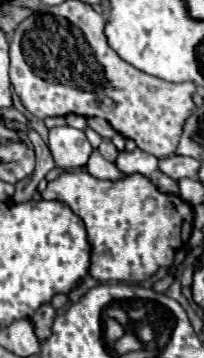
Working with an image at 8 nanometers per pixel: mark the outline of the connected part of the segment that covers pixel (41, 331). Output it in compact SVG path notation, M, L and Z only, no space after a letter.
M45 303L45 305L41 305L41 307L35 311L35 315L31 317L33 327L35 327L35 335L37 335L39 339L47 339L47 337L49 337L49 325L51 325L55 313L57 313L57 311L55 311L49 303Z

